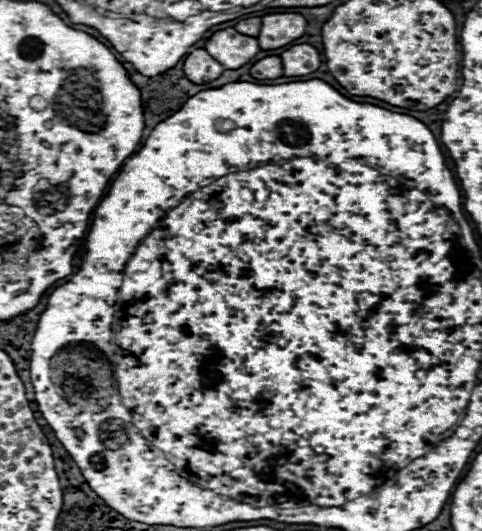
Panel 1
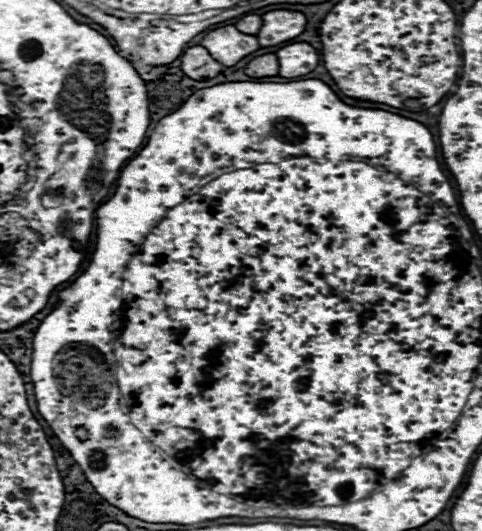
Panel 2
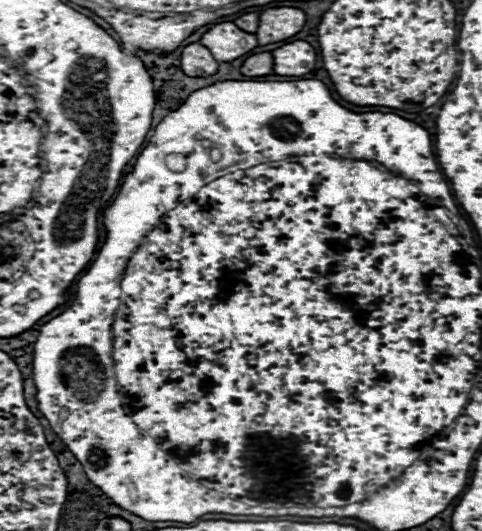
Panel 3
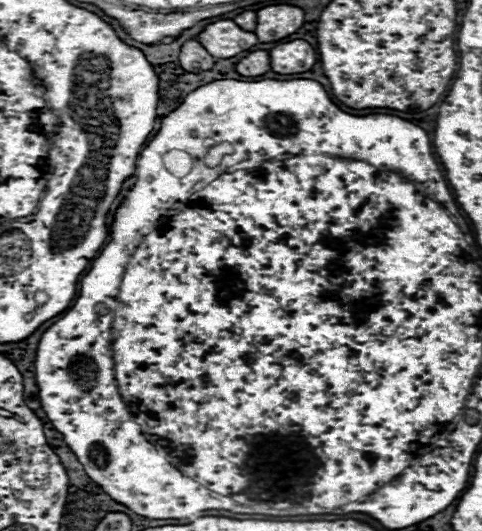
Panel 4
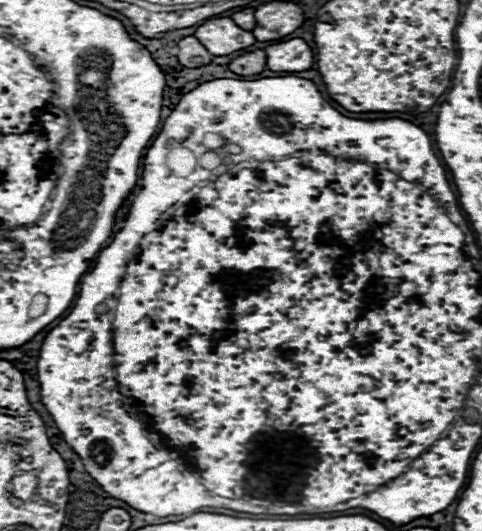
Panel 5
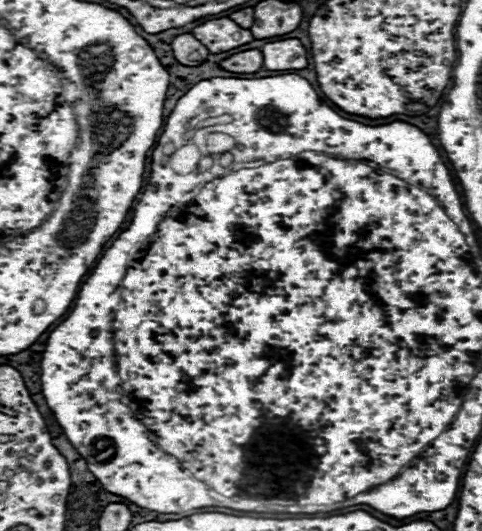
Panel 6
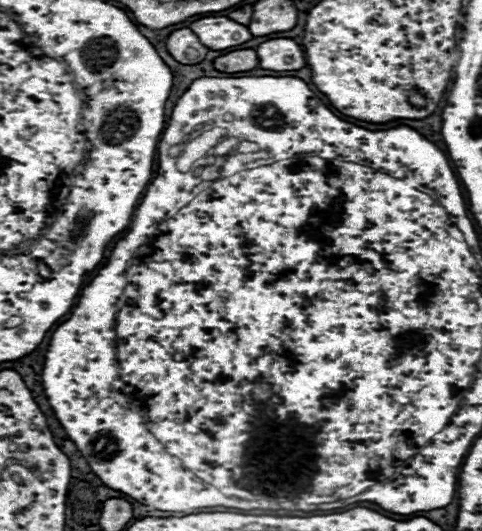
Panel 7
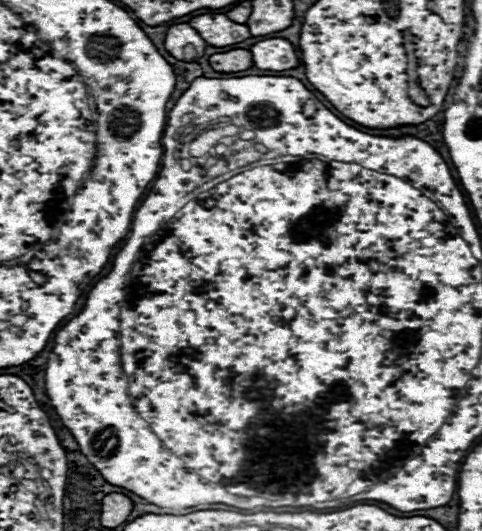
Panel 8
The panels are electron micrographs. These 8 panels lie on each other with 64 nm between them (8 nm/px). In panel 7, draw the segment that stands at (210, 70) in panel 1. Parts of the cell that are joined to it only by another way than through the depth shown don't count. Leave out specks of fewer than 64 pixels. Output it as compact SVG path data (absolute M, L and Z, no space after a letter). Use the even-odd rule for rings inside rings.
M190 28L174 30L168 36L166 48L172 54L172 58L178 60L180 64L198 64L208 54L208 48L204 44L200 44L198 36Z

